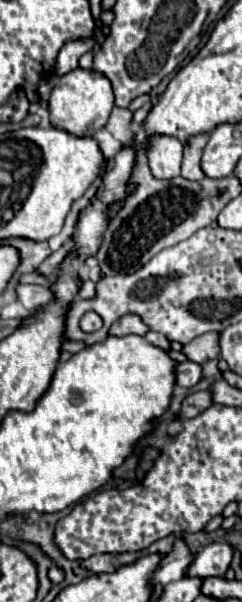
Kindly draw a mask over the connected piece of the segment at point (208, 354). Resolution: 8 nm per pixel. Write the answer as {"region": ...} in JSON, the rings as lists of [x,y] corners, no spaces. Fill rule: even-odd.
{"region":[[[215,332],[203,334],[203,336],[195,338],[193,342],[185,344],[181,352],[187,356],[187,360],[197,362],[197,364],[217,358],[219,356],[219,334],[215,334]]]}

